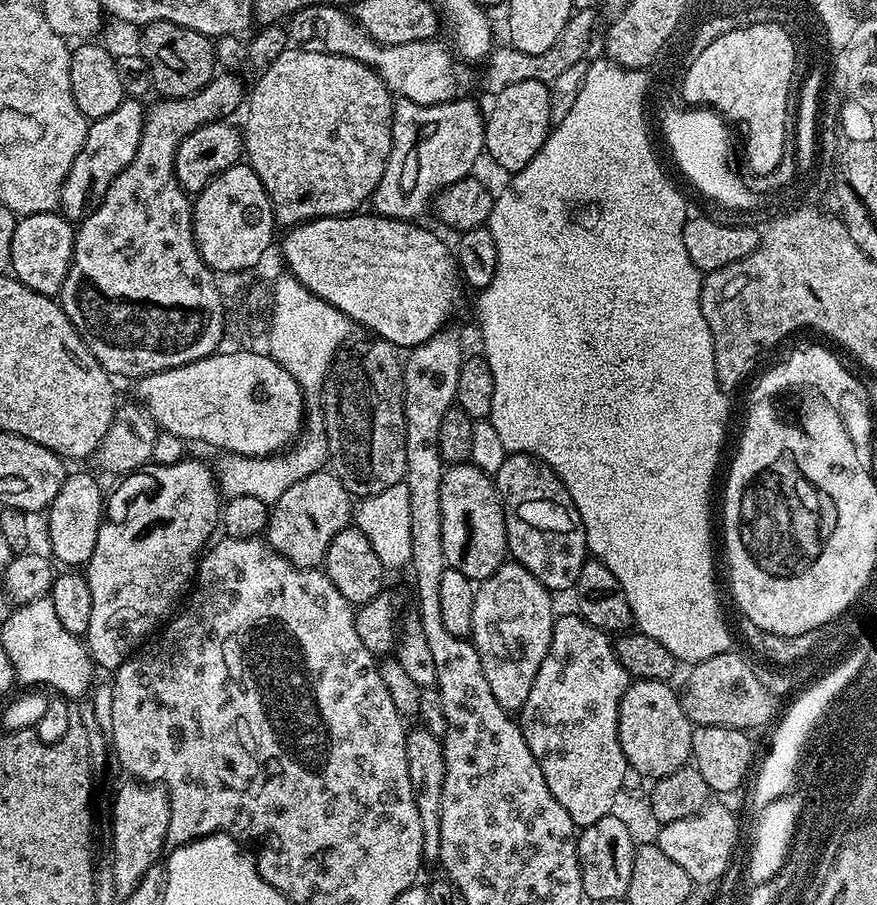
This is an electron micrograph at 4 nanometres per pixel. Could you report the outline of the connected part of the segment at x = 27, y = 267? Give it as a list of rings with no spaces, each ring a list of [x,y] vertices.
[[[59,211],[19,217],[12,239],[11,275],[38,294],[59,297],[70,270],[75,241],[76,228]]]

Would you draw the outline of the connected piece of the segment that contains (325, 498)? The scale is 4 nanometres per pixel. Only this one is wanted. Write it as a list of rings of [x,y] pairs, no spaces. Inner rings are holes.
[[[321,470],[294,482],[282,498],[271,505],[266,529],[266,543],[279,556],[287,558],[295,568],[319,569],[326,550],[343,529],[349,527],[354,516],[354,500],[331,470]]]

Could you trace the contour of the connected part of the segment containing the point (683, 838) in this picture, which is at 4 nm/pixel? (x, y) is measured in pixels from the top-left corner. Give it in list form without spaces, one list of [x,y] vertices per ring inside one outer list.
[[[709,803],[707,808],[690,818],[663,825],[655,844],[662,854],[674,858],[674,862],[678,862],[678,866],[682,866],[682,870],[686,870],[697,885],[715,885],[727,870],[732,851],[738,845],[736,816],[724,804]]]

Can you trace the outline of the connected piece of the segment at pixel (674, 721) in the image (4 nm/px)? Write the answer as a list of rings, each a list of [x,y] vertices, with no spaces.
[[[633,679],[624,692],[618,710],[618,742],[628,759],[628,767],[640,776],[659,778],[674,774],[674,770],[685,767],[692,754],[692,733],[694,725],[683,710],[681,697],[672,689],[671,683],[662,680]]]

